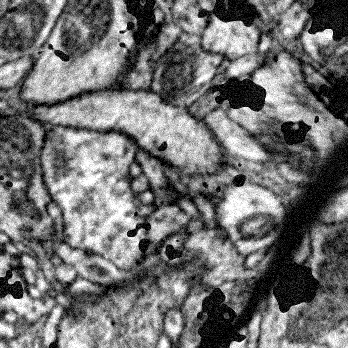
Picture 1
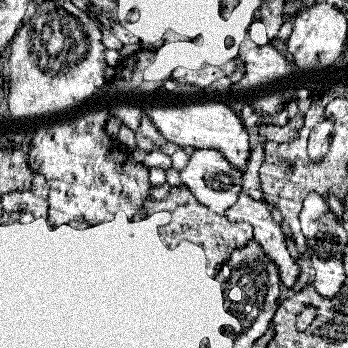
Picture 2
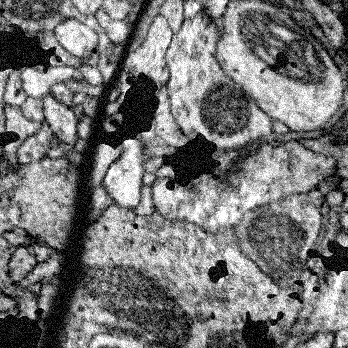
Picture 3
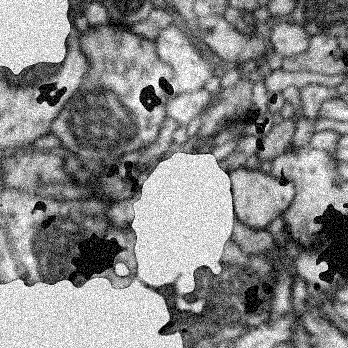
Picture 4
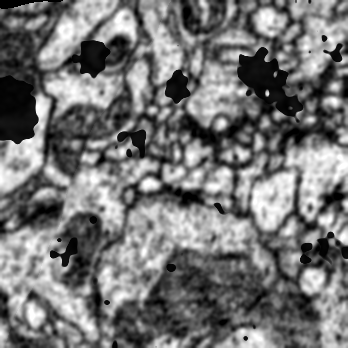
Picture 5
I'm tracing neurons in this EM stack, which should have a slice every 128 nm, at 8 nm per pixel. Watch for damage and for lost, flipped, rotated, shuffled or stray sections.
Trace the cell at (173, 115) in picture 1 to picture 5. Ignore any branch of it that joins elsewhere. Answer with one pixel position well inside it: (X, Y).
(273, 200)

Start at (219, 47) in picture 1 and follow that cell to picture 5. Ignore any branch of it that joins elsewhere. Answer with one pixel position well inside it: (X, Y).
(167, 58)

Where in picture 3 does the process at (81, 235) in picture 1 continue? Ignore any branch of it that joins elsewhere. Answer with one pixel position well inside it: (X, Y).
(272, 173)

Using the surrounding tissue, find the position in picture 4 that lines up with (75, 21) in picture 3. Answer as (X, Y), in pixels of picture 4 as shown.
(297, 19)

